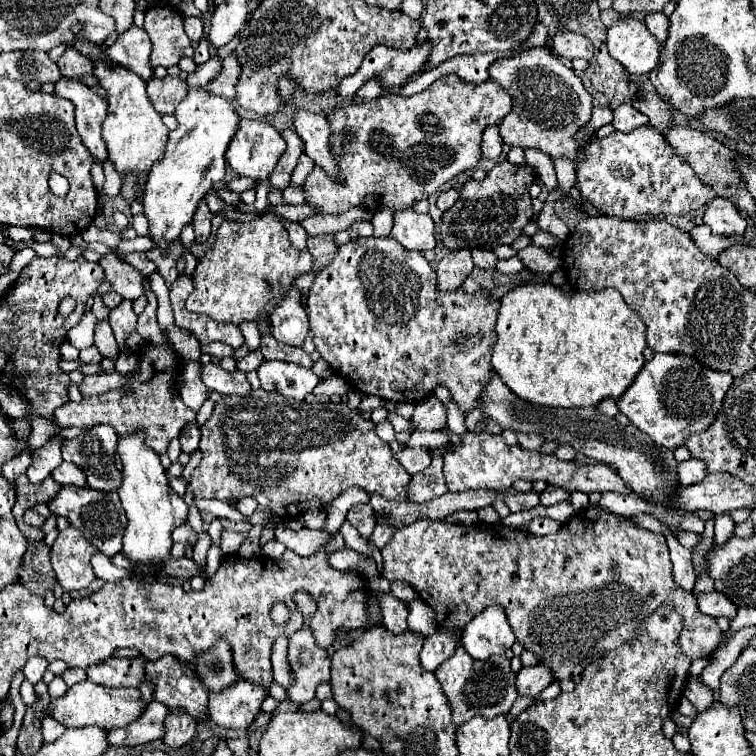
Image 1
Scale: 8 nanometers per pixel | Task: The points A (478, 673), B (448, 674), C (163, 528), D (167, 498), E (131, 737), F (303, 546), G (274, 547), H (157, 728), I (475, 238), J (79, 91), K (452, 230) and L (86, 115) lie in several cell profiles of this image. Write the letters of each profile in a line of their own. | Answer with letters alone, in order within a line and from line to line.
A B
C D
E H
F
G
I K
J L

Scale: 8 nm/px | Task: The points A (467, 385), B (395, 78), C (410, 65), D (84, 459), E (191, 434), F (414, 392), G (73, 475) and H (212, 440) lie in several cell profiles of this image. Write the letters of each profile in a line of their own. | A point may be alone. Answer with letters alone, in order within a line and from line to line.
A F
B C
D
E
G
H

